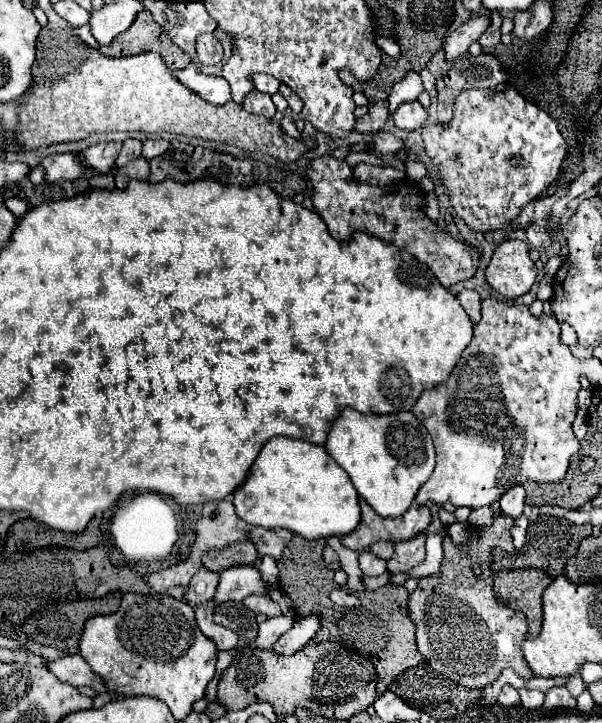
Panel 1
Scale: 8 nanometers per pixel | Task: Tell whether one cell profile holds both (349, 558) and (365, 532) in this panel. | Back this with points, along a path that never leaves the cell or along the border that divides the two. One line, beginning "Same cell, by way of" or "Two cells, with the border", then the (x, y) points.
Two cells, with the border (340, 538), (340, 541), (342, 542), (342, 545), (344, 545), (344, 547), (348, 547), (348, 549), (352, 549), (352, 551), (355, 552), (359, 552)

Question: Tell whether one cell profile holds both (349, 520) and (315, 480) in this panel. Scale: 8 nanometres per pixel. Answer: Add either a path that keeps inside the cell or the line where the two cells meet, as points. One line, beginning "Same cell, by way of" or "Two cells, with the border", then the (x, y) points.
Same cell, by way of (328, 503)

